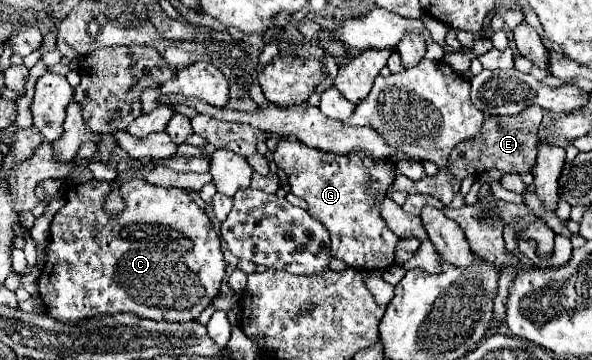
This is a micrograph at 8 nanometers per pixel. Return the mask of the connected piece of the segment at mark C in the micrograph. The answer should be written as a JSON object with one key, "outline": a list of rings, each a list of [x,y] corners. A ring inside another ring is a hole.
{"outline":[[[99,180],[74,185],[67,192],[65,206],[55,214],[49,230],[47,262],[37,282],[47,314],[65,324],[95,318],[97,314],[117,312],[165,322],[197,320],[197,316],[219,294],[219,286],[225,276],[221,240],[213,230],[209,216],[185,190],[159,188],[143,180],[129,180],[121,186],[125,210],[113,216],[105,212],[105,198],[111,188],[111,182]]]}

